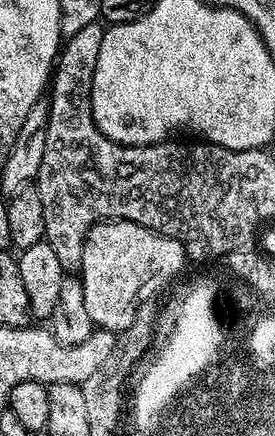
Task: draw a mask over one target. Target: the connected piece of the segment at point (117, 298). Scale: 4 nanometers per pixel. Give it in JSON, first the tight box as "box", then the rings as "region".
{"box":[78,219,186,331],"region":[[[122,219],[94,223],[85,237],[78,268],[78,278],[84,286],[86,313],[90,313],[90,321],[101,331],[124,331],[133,323],[140,302],[150,298],[171,275],[178,274],[184,263],[186,264],[184,247],[177,240]]]}

